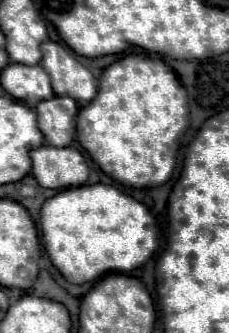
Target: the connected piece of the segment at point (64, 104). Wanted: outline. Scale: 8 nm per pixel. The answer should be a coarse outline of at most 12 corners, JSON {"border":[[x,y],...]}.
{"border":[[53,96],[37,104],[47,144],[69,146],[77,102]]}

